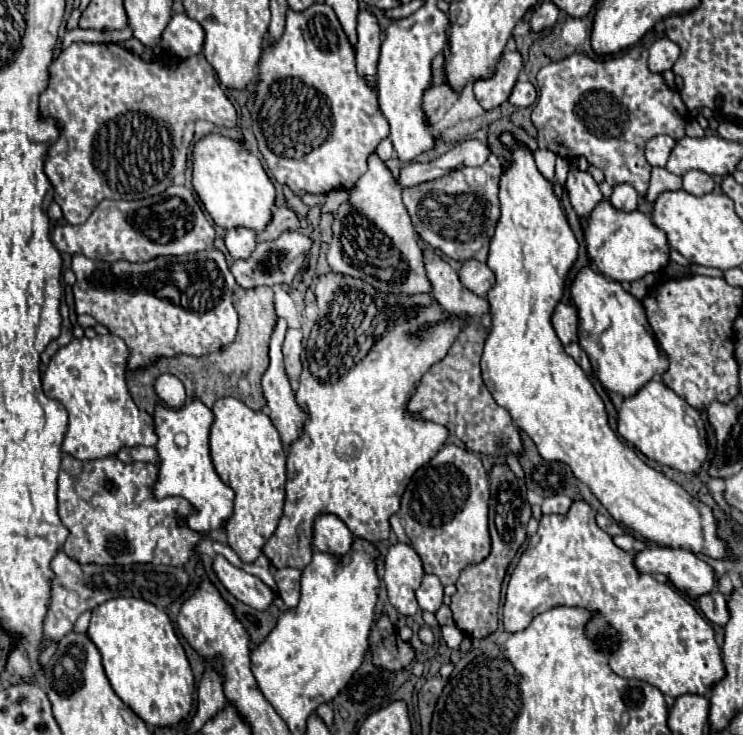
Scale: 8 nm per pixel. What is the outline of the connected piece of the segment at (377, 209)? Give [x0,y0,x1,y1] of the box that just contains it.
[328,154,432,294]

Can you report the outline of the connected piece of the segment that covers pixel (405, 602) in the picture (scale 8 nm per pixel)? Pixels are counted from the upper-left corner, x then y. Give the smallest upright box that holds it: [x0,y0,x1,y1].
[384,542,422,616]

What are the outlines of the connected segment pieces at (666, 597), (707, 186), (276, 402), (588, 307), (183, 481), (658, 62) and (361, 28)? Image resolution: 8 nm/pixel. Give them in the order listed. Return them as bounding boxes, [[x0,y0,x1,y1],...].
[[504,500,726,698],[682,170,716,196],[262,318,304,446],[552,266,668,396],[154,400,234,534],[648,38,680,74],[356,10,380,84]]

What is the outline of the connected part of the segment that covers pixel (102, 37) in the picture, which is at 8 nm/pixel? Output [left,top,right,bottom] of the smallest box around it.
[62,26,132,48]

